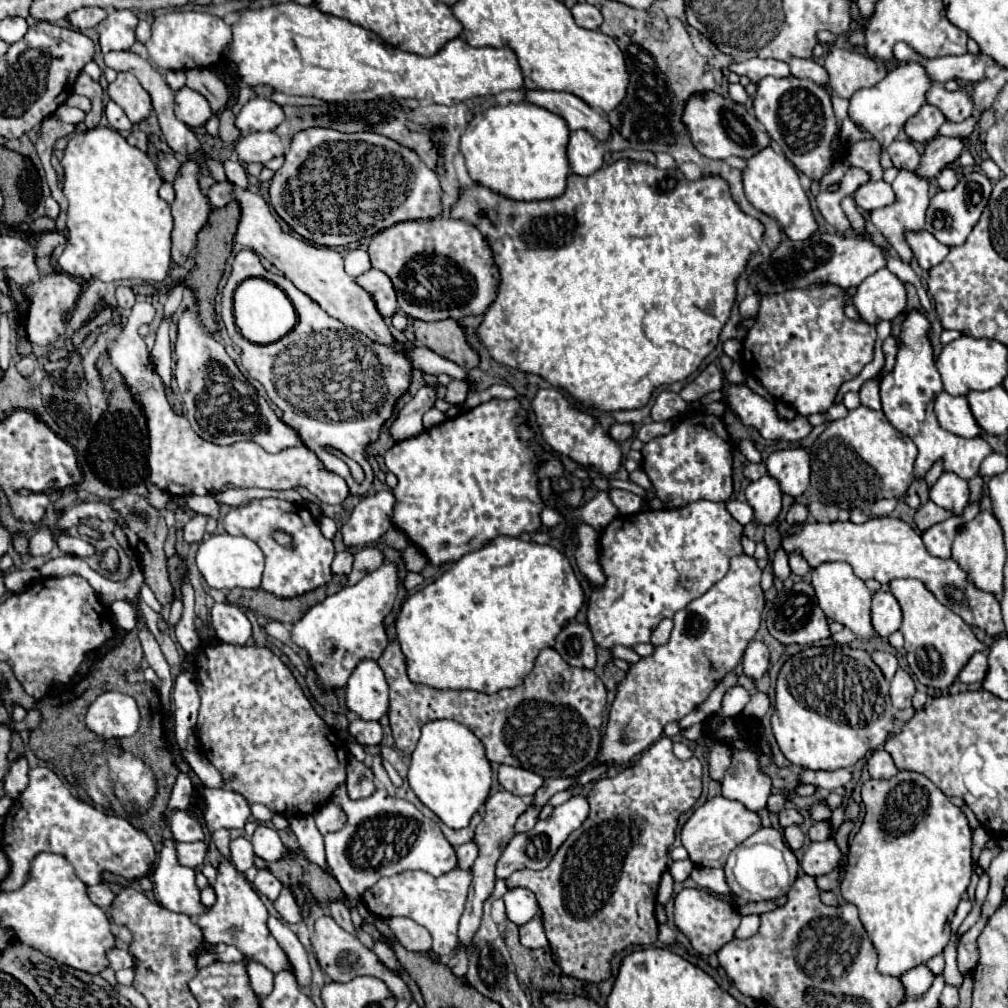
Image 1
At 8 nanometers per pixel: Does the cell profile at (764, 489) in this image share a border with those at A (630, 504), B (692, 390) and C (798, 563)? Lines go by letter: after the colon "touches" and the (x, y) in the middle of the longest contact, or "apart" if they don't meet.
A: apart
B: apart
C: apart

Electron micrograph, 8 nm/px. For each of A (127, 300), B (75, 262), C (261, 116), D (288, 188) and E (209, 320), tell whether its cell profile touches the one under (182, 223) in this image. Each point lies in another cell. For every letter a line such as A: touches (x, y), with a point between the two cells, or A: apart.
A: apart
B: touches (171, 232)
C: apart
D: apart
E: touches (199, 230)

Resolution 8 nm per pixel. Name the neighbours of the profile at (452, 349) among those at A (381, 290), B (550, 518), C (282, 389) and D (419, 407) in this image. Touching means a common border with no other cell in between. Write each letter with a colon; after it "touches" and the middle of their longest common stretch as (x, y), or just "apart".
A: apart
B: apart
C: apart
D: apart

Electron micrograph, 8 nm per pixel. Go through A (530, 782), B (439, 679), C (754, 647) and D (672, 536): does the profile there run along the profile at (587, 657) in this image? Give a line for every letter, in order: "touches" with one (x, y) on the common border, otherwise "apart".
A: apart
B: touches (560, 631)
C: apart
D: touches (591, 635)

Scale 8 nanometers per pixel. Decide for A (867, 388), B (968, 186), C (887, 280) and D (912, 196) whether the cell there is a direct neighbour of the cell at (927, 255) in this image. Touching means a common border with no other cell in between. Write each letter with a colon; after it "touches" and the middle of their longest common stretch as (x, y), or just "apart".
A: apart
B: touches (936, 238)
C: apart
D: touches (907, 243)

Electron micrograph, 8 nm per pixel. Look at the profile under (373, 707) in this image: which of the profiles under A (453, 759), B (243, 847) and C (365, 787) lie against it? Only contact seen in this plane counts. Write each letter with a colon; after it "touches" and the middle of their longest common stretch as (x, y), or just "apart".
A: apart
B: apart
C: apart

